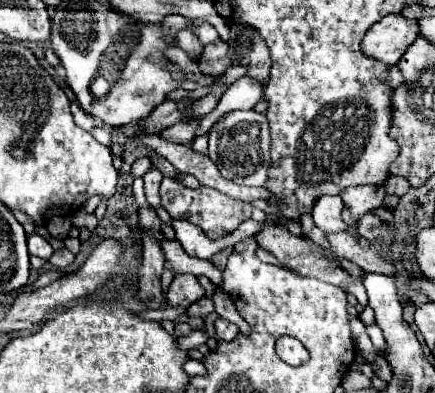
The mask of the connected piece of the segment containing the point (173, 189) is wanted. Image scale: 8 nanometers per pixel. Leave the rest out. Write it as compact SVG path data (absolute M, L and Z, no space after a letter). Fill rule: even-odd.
M164 177L162 185L160 185L160 197L162 197L162 207L170 213L172 219L182 219L182 221L190 221L190 223L198 225L210 239L232 233L242 222L250 219L250 213L252 213L250 203L224 197L224 193L210 189L210 187L188 189L170 177Z

